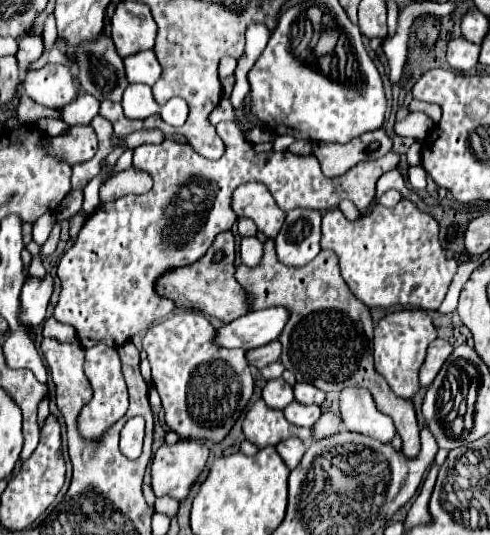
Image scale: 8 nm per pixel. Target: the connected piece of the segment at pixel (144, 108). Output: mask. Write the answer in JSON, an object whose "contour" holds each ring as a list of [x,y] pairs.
{"contour":[[[129,84],[123,94],[123,110],[127,118],[147,118],[159,112],[159,106],[147,84]]]}

